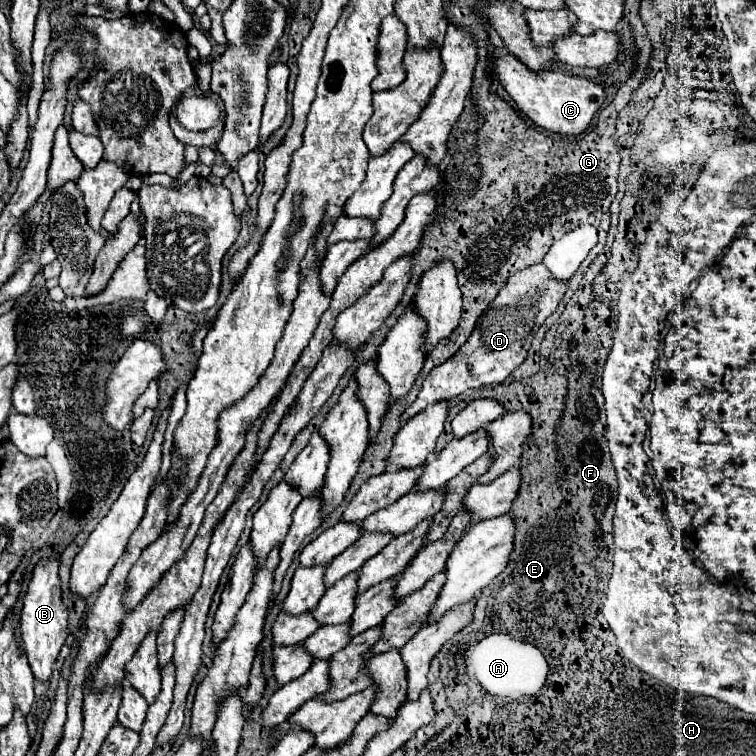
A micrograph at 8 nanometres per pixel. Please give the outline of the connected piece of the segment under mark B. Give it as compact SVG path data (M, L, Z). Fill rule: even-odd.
M60 556L42 558L34 570L32 578L28 582L28 590L24 594L24 608L22 608L22 650L30 662L30 668L38 680L48 680L52 674L52 664L58 658L60 648L64 646L64 640L68 636L68 616L70 608L62 600L62 588L60 588L60 576L58 576Z

